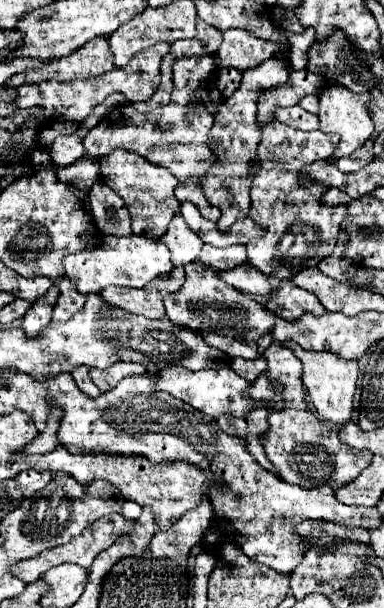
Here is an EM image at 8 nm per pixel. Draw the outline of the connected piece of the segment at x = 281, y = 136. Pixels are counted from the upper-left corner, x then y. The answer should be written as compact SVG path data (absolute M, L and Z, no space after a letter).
M277 120L267 124L261 132L263 132L263 138L261 138L261 144L257 148L257 154L259 154L259 162L265 170L273 170L273 168L285 170L285 172L301 170L305 164L311 164L315 160L327 160L339 144L337 134L325 134L321 130L303 132L303 130L289 128Z

